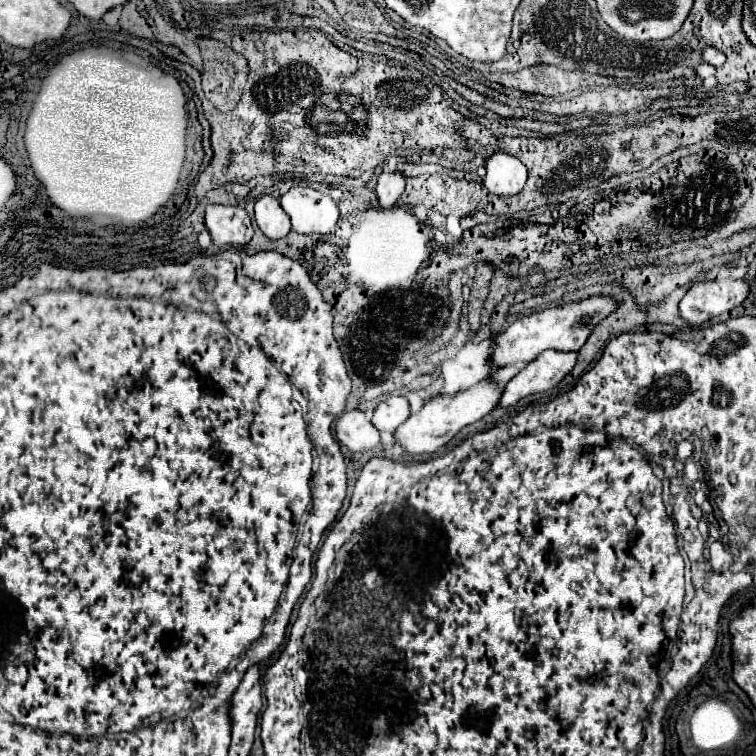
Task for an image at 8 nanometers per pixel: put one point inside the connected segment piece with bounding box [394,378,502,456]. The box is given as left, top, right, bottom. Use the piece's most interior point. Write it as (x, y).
(440, 420)

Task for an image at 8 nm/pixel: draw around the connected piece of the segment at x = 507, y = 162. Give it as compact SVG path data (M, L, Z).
M498 152L486 160L486 172L488 174L482 184L496 196L516 196L528 180L526 166L518 158L504 152Z

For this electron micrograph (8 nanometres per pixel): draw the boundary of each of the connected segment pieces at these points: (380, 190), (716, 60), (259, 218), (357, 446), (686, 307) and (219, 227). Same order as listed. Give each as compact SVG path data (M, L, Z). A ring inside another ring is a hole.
M382 172L378 176L376 196L378 196L380 208L392 208L400 200L402 194L404 194L404 176L400 172L396 174Z
M710 46L710 48L706 48L706 50L704 50L704 60L706 60L708 64L712 64L712 66L720 68L720 66L726 62L726 54Z
M268 194L260 196L256 202L256 224L272 240L284 238L290 232L290 218L286 218L278 198Z
M362 410L344 412L336 422L336 436L350 452L370 452L380 446L380 432Z
M726 278L722 282L696 282L680 300L680 318L686 326L698 328L712 318L742 304L748 296L748 282Z
M210 204L206 208L206 228L218 248L238 248L250 242L254 230L244 208Z

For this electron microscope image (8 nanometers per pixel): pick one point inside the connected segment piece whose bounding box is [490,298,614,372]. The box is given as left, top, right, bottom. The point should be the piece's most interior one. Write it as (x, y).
(564, 329)

